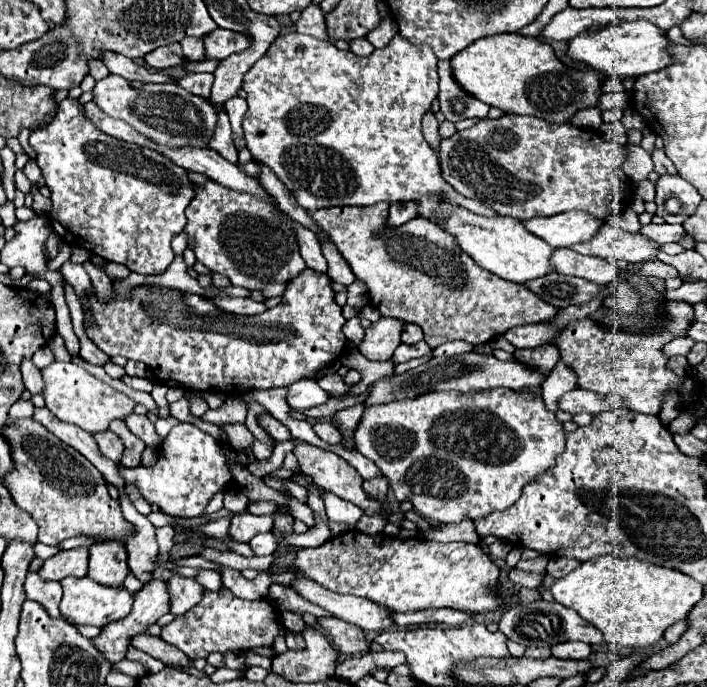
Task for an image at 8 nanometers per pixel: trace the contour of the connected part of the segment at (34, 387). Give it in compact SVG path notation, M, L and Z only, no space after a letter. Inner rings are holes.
M23 360L23 364L21 364L21 372L23 372L25 388L27 388L31 394L41 394L41 392L43 392L41 370L39 370L31 360Z

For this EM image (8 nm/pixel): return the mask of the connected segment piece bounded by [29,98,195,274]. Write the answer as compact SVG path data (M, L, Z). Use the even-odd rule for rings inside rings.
M65 98L59 102L55 120L45 128L35 130L29 142L37 152L37 164L47 188L51 190L53 206L49 222L61 240L69 246L83 246L91 254L123 264L137 274L163 274L167 270L175 258L171 240L185 228L183 210L195 194L193 182L187 178L187 170L149 148L141 148L101 132L83 114L83 104L77 102L77 98Z

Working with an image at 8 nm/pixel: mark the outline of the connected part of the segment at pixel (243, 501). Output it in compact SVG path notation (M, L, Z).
M229 491L224 496L224 508L234 513L241 513L247 507L248 499L241 491Z

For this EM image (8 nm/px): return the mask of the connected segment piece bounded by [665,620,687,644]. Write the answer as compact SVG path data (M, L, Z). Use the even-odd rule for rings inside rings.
M681 620L681 622L673 624L673 626L665 632L665 640L667 640L669 644L677 642L677 640L679 640L679 636L683 634L683 630L687 630L687 620Z

